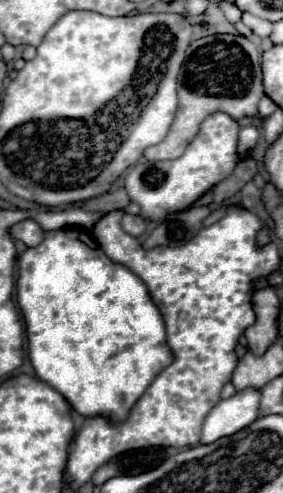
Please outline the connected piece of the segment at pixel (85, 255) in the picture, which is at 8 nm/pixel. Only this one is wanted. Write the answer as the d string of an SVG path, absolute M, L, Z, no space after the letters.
M85 227L45 231L37 247L27 247L19 255L17 305L27 325L29 361L37 377L57 389L85 417L89 413L113 413L117 421L125 419L133 401L149 387L149 381L169 365L165 323L145 283L123 265L111 261Z

